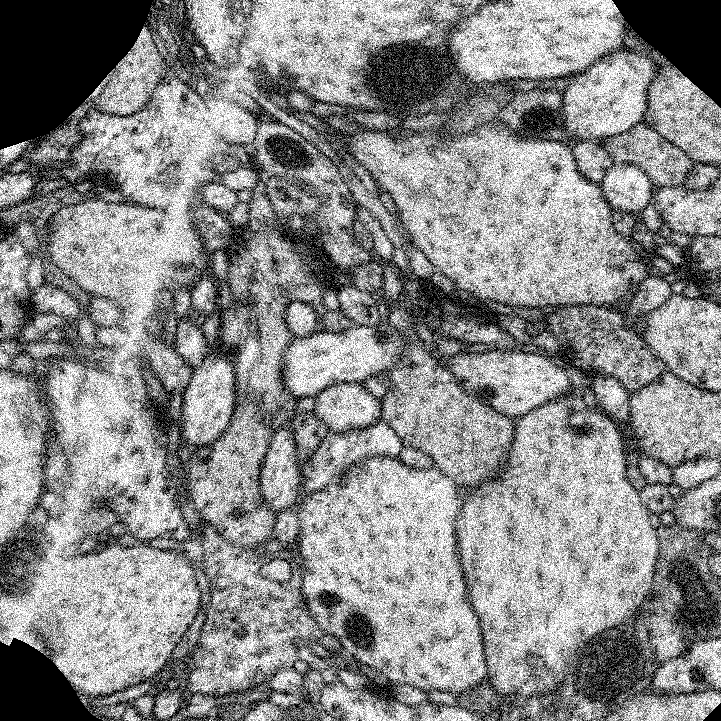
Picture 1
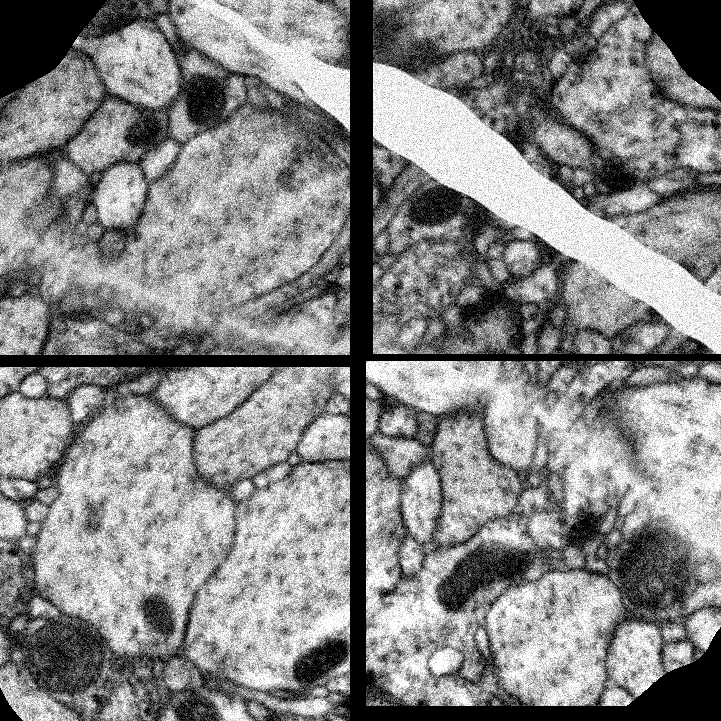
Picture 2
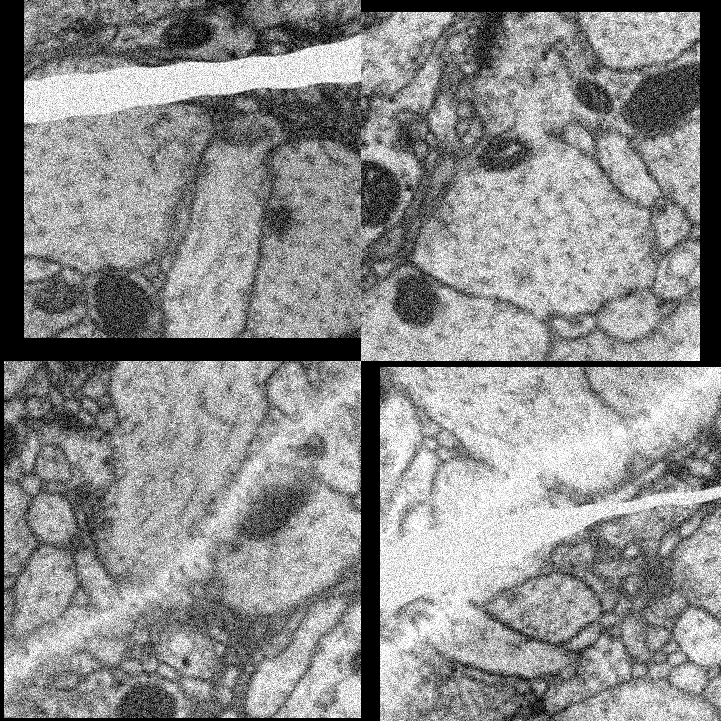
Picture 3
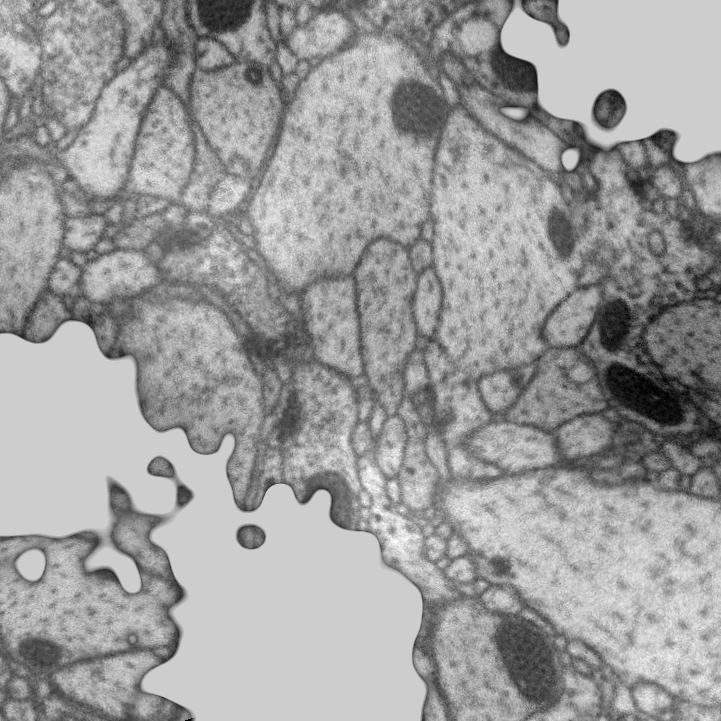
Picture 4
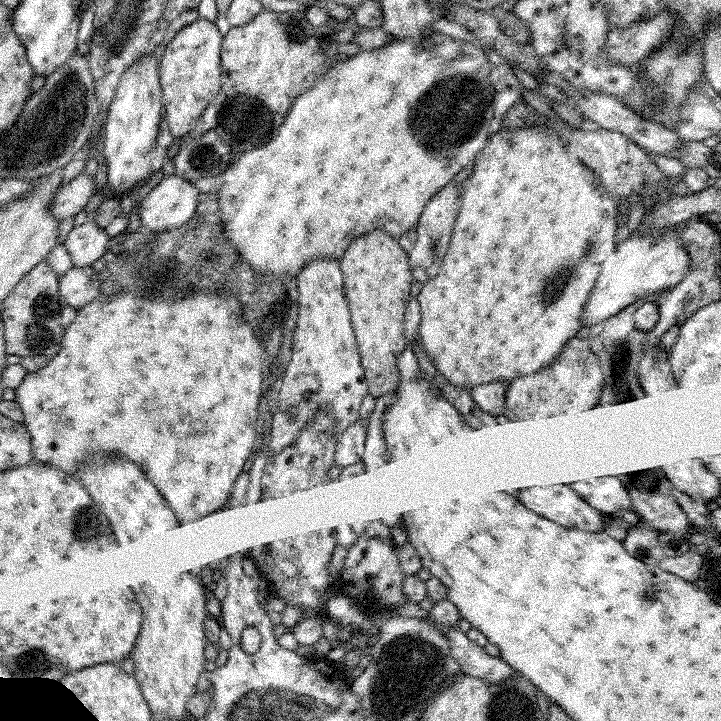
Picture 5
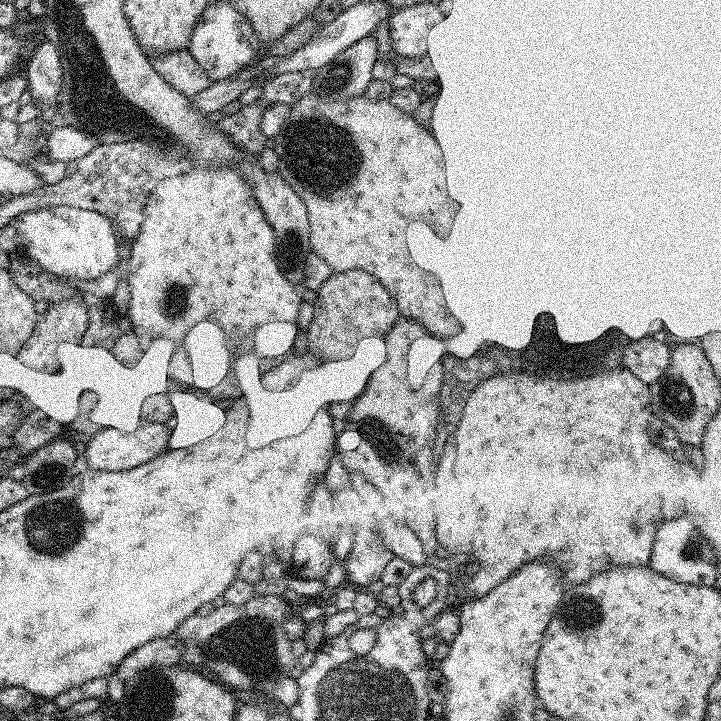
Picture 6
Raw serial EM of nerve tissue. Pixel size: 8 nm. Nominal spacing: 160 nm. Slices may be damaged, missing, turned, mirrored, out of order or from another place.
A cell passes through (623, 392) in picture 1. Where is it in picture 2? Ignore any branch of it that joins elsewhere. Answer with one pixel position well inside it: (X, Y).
(85, 400)

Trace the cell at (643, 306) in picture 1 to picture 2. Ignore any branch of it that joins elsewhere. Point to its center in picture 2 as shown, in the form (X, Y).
(57, 282)

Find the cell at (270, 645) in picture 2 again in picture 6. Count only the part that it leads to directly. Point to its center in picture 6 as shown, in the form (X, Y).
(209, 311)

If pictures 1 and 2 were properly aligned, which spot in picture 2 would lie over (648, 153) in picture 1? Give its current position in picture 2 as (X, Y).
(104, 134)

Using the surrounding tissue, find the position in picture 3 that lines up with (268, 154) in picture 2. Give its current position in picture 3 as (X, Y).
(127, 209)

